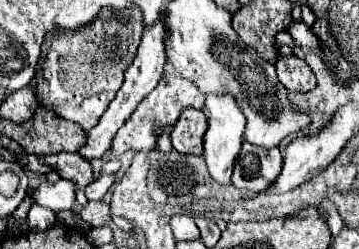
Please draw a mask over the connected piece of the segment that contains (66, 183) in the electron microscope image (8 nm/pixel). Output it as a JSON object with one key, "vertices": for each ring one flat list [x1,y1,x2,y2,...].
{"vertices":[[59,180,55,184,41,184,37,190,31,192,33,200,53,212,61,212,61,210,73,210,77,198,75,198,75,182,71,180]]}

